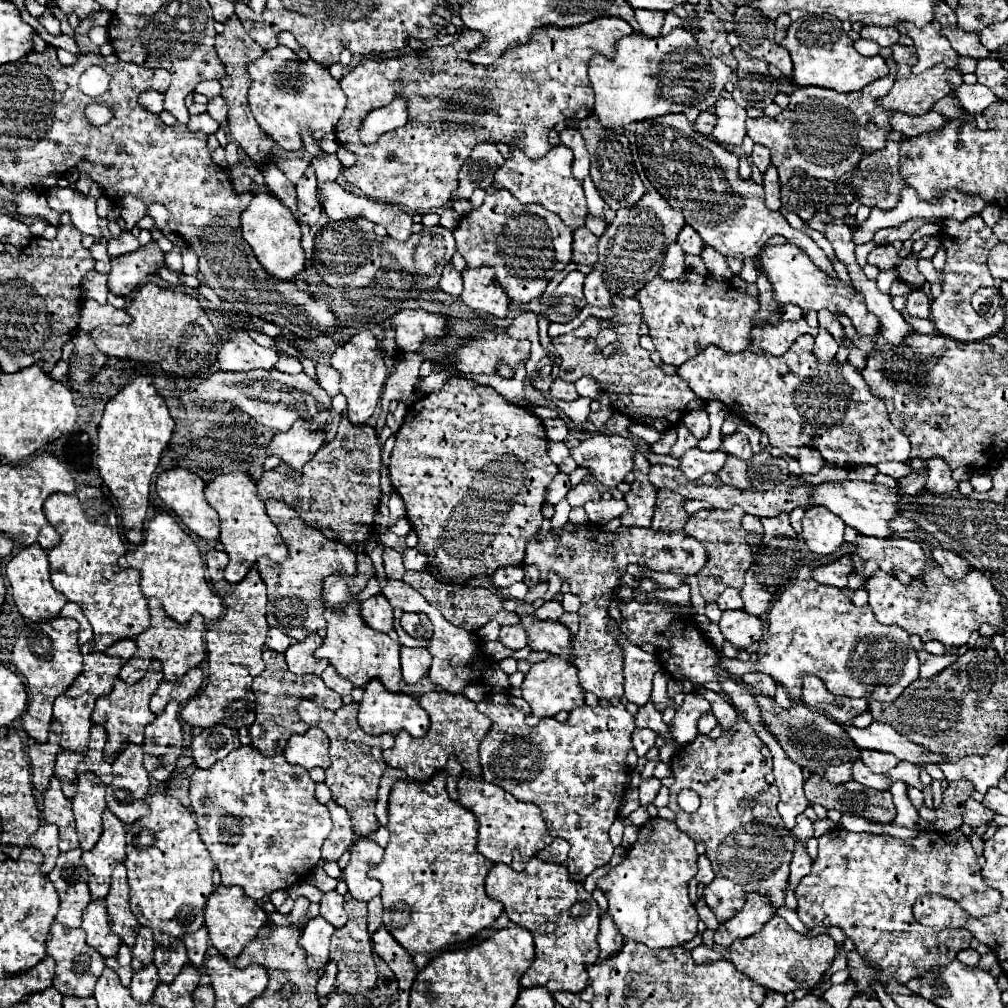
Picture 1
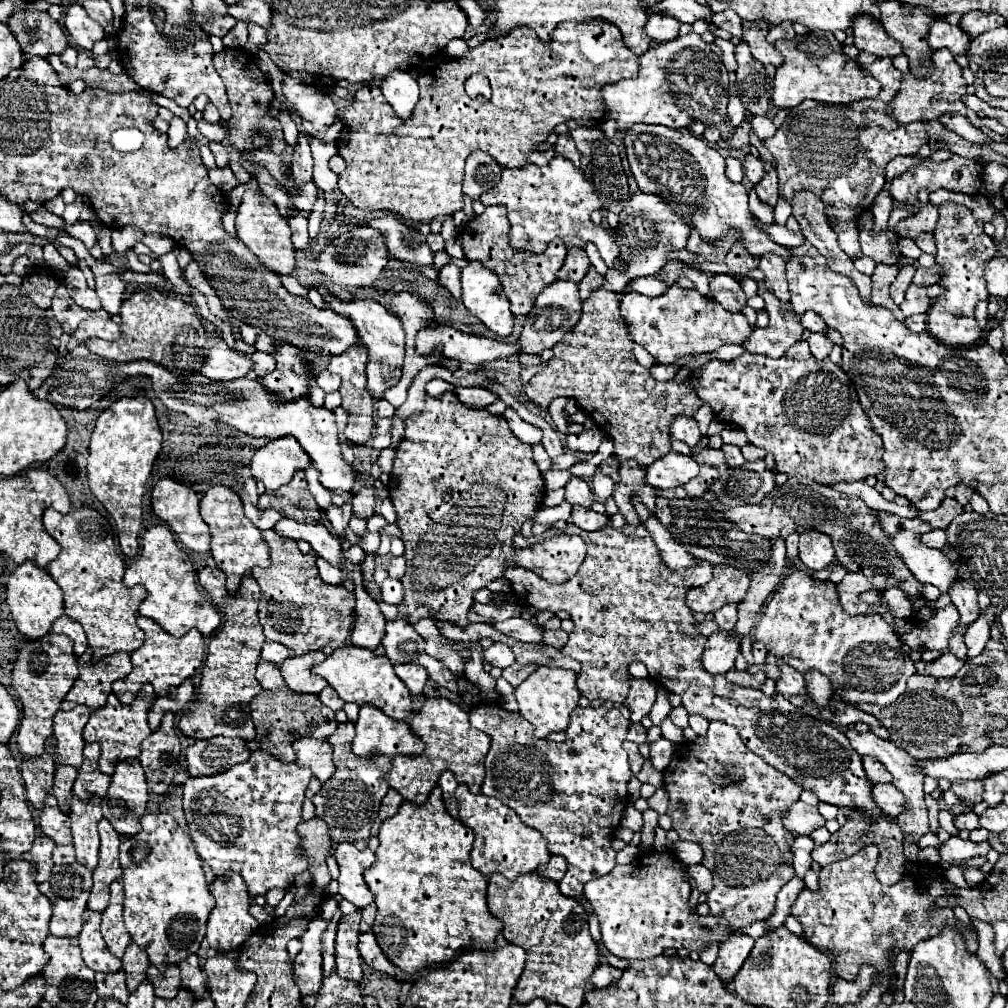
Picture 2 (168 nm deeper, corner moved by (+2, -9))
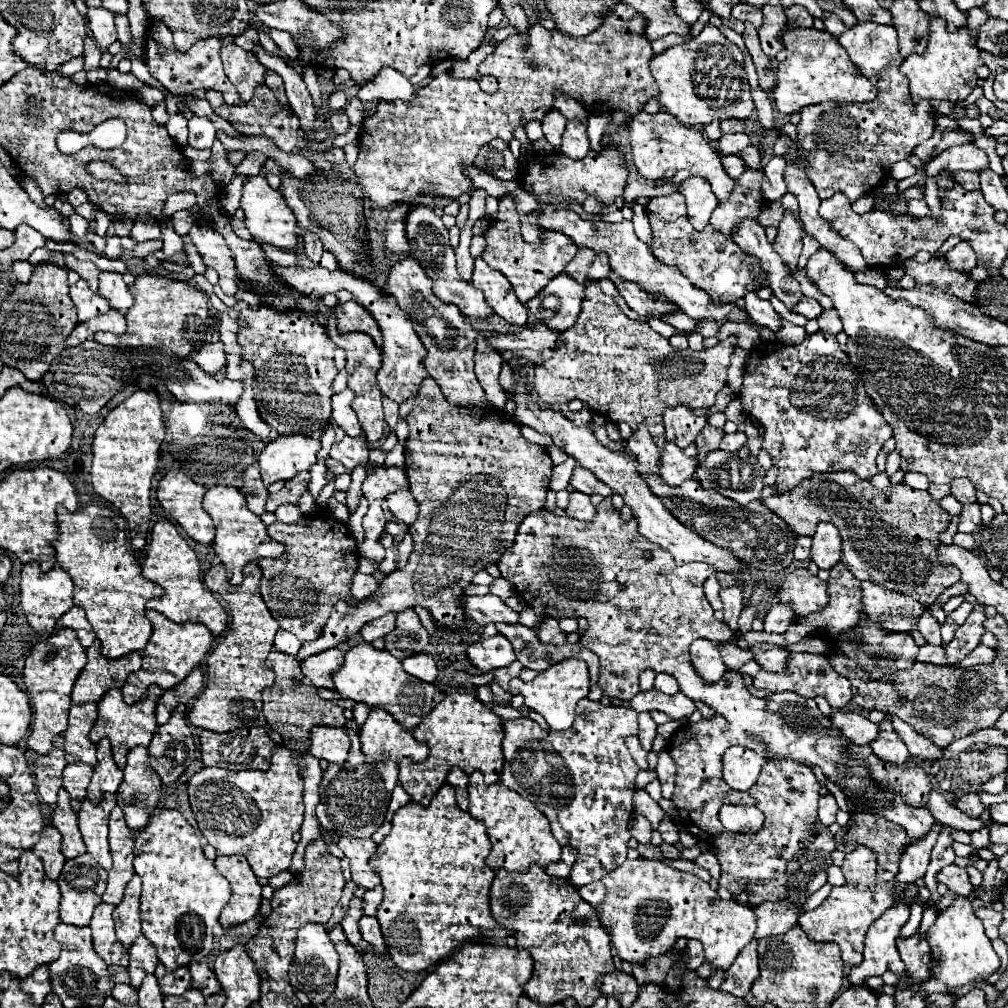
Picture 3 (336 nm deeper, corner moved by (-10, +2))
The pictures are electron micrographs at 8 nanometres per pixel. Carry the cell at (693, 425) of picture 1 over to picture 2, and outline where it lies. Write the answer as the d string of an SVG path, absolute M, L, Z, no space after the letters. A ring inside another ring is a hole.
M678 416L674 418L674 422L670 424L670 436L674 440L680 440L680 442L686 442L690 448L694 448L700 440L700 430L698 430L698 424L694 418L690 416Z

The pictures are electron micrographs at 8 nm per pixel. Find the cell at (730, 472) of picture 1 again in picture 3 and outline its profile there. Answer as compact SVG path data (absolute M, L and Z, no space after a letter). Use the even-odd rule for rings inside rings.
M706 425L706 427L702 429L702 433L698 435L698 439L696 439L698 459L704 461L704 459L708 457L708 453L716 451L716 449L720 447L722 437L724 437L724 431L722 431L722 429L716 429L716 427L712 427L712 425Z

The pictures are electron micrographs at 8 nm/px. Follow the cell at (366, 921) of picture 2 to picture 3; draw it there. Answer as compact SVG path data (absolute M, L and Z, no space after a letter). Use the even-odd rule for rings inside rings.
M374 887L374 889L366 891L366 895L364 895L364 907L362 907L364 913L366 913L366 915L376 915L382 899L384 899L382 887Z

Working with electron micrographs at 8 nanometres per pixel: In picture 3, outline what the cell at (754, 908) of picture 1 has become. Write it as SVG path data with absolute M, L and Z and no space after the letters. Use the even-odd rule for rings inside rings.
M752 939L734 959L734 965L730 965L724 983L720 985L724 991L746 997L750 993L750 987L754 979L758 977L758 955L756 955L756 939Z

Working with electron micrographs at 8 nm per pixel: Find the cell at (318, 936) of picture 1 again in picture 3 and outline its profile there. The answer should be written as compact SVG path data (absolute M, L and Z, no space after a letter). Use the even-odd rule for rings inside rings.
M322 923L304 925L296 937L294 963L290 969L290 983L294 987L300 987L314 1005L322 1005L334 993L336 973L338 973L338 953L334 949L324 925Z

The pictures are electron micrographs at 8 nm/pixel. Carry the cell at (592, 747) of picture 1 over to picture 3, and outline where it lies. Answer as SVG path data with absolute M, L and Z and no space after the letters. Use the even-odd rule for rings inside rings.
M586 697L577 703L576 717L572 729L568 731L544 731L536 721L526 717L518 717L512 721L506 719L502 725L504 769L500 775L500 783L530 799L548 817L552 835L558 839L558 843L574 847L578 851L568 881L574 887L582 887L602 879L608 871L620 867L626 861L630 839L628 821L634 811L632 797L636 791L636 775L640 771L628 751L626 737L638 733L638 713L632 707L604 705L602 701L591 701Z

